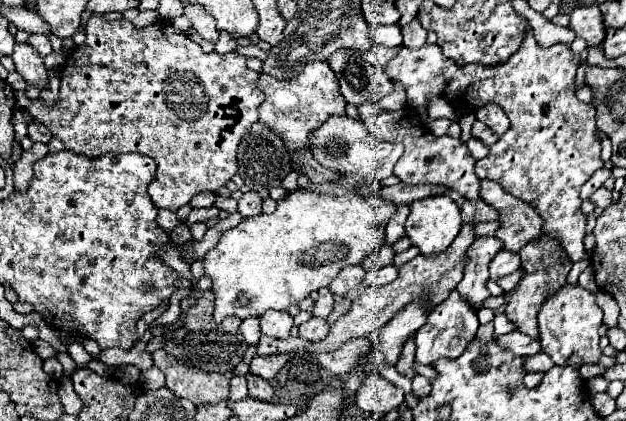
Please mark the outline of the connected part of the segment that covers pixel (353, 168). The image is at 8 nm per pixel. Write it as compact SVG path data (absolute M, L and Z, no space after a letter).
M331 116L321 126L321 130L313 132L311 144L313 144L311 146L313 158L321 166L325 166L333 172L339 172L343 176L357 174L365 184L381 184L385 178L389 178L393 174L397 160L403 154L401 144L377 140L373 134L369 134L369 130L365 128L365 124L361 120L353 120L349 116Z

